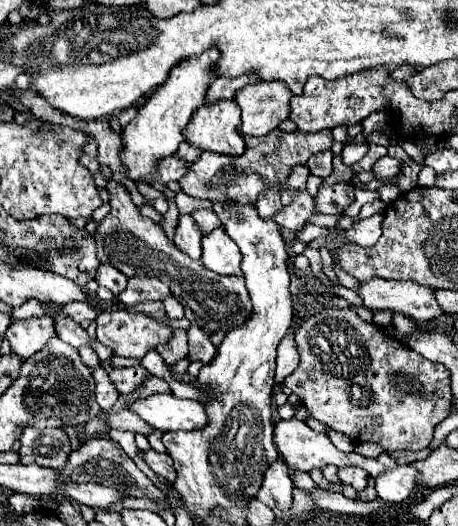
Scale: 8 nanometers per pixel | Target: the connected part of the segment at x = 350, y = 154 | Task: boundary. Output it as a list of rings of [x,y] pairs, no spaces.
[[[347,143],[347,145],[343,147],[343,151],[341,151],[341,155],[343,155],[343,163],[347,163],[347,165],[355,165],[365,153],[367,153],[367,143],[363,143],[363,145]]]

